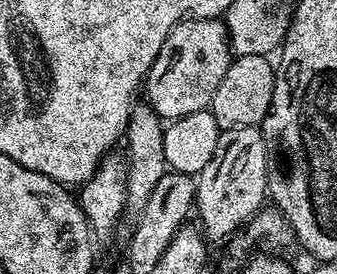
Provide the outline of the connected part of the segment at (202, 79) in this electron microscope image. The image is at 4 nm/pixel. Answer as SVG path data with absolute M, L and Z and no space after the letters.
M184 19L168 33L152 69L144 80L144 99L150 108L162 118L163 121L173 121L188 117L197 111L209 108L220 81L224 81L224 73L228 73L232 62L230 34L225 22L216 19Z

